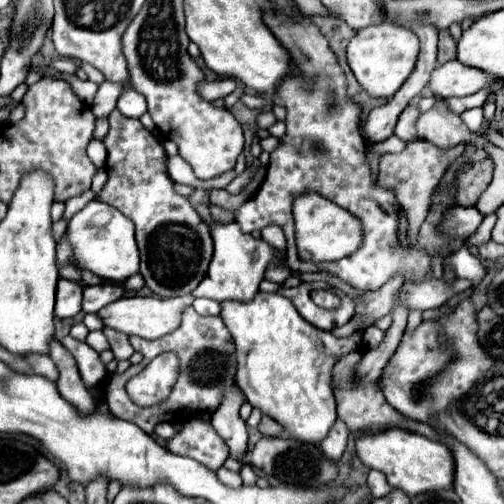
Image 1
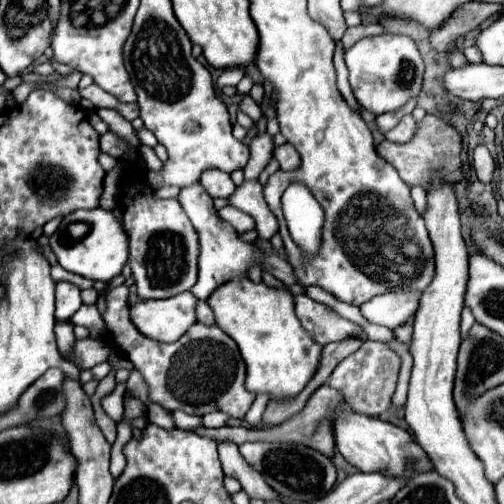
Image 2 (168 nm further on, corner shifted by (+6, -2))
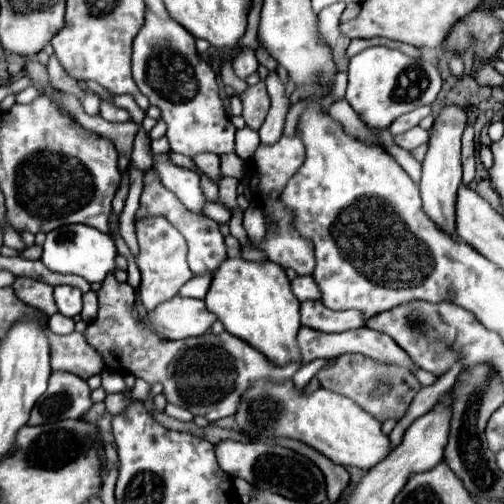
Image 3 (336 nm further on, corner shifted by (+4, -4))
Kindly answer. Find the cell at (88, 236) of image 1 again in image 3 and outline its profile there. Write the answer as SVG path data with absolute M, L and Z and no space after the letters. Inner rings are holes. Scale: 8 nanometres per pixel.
M68 224L46 234L44 254L40 260L54 272L78 274L92 284L92 282L102 282L110 272L116 272L116 256L118 250L110 234L104 234L86 224Z

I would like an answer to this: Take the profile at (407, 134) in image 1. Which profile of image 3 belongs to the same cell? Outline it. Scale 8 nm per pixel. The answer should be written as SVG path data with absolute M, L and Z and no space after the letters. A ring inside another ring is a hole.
M414 126L414 128L410 128L408 132L394 136L394 142L396 142L400 148L404 148L404 150L412 150L412 148L424 144L424 142L428 140L428 136L430 136L430 134L428 134L424 128Z

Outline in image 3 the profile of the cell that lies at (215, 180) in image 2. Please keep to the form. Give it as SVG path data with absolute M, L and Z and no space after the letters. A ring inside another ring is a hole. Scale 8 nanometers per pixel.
M202 154L202 156L196 156L194 158L194 164L198 166L198 170L202 170L214 184L218 184L218 180L222 178L222 172L220 172L220 158L214 156L214 154Z

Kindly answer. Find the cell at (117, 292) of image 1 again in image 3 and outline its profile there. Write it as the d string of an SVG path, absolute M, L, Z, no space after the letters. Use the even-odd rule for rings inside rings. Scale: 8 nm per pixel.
M90 290L84 294L84 308L82 308L80 316L84 322L90 322L90 320L94 320L96 312L98 312L98 298L96 298L96 292Z

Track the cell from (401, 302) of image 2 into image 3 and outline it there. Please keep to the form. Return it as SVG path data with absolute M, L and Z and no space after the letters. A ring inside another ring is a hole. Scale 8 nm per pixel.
M304 300L300 308L302 326L322 332L346 332L366 326L358 310L330 310L320 300Z

